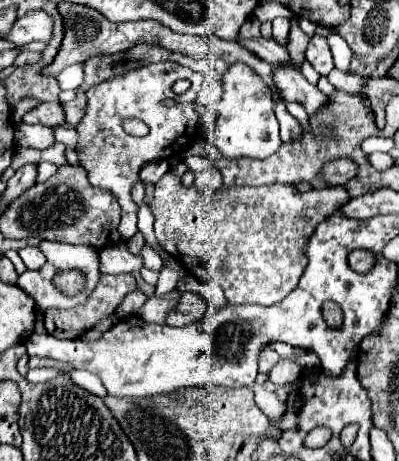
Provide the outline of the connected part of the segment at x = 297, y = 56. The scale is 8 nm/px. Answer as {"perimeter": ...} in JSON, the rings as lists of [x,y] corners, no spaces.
{"perimeter":[[[292,17],[290,19],[290,37],[288,37],[288,51],[292,55],[292,63],[294,67],[300,67],[300,63],[304,61],[304,51],[306,51],[306,45],[310,41],[311,37],[308,37],[300,25],[298,25],[298,19]]]}

